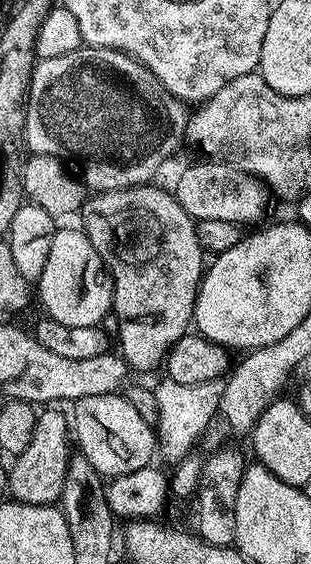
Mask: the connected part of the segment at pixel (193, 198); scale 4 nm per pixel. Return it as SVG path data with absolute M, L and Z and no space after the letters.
M206 162L210 164L190 164L172 185L174 197L188 210L195 221L213 218L219 222L232 222L239 226L257 225L266 207L272 201L272 192L257 176L240 170L235 164Z

